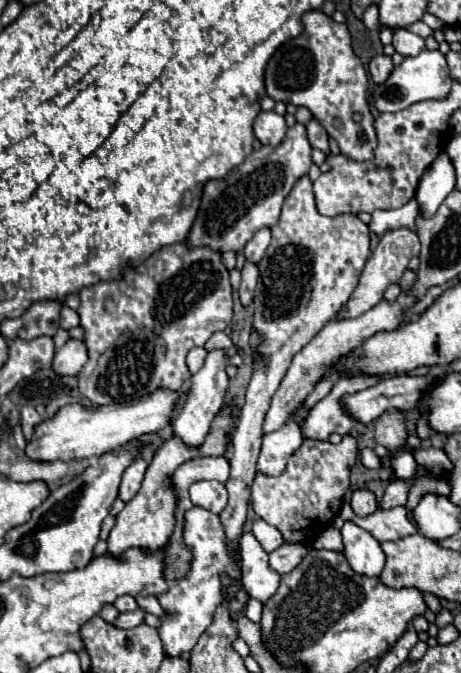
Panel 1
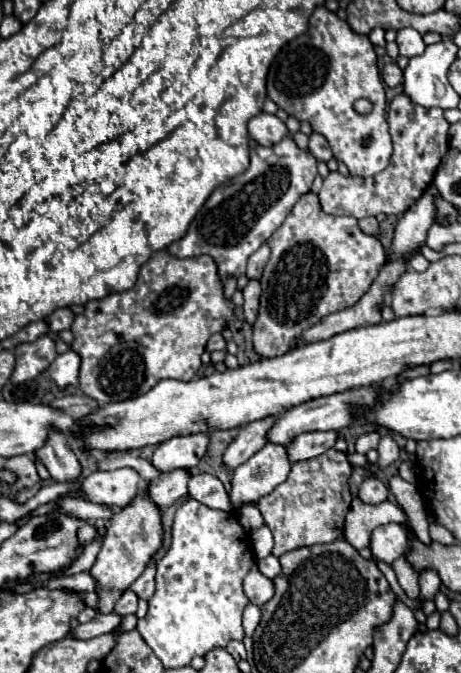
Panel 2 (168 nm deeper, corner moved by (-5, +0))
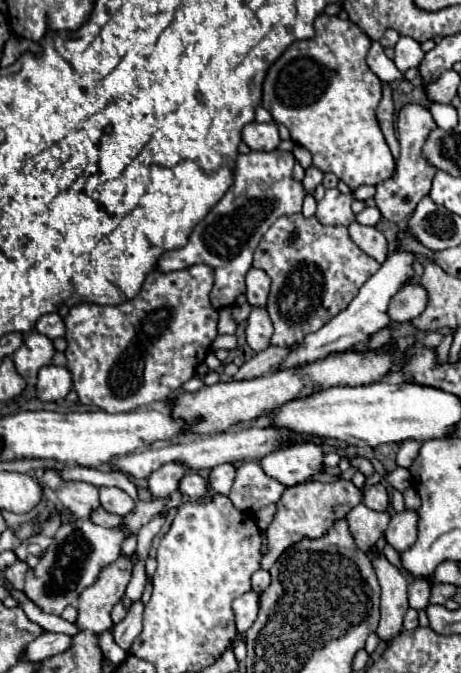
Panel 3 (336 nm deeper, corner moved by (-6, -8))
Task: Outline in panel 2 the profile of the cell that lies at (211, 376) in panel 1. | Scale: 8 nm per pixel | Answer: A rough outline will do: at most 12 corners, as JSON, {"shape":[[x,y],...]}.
{"shape":[[191,433],[161,443],[153,453],[159,471],[193,469],[211,437]]}

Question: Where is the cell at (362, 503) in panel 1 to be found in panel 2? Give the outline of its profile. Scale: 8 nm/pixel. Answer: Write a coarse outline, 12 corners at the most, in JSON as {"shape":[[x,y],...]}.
{"shape":[[375,479],[359,487],[359,499],[369,505],[385,501],[387,485]]}

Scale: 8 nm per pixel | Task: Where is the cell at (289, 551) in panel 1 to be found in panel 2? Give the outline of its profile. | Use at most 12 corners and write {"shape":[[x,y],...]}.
{"shape":[[275,555],[259,561],[265,577],[273,579],[281,573],[281,563]]}

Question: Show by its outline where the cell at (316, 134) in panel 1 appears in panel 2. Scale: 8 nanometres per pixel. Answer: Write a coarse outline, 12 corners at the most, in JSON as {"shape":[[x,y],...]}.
{"shape":[[311,133],[309,149],[319,161],[333,159],[331,145],[319,133]]}

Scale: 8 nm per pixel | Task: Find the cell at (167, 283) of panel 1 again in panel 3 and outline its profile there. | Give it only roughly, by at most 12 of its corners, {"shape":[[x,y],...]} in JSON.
{"shape":[[208,265],[64,317],[80,403],[168,399],[216,339]]}

